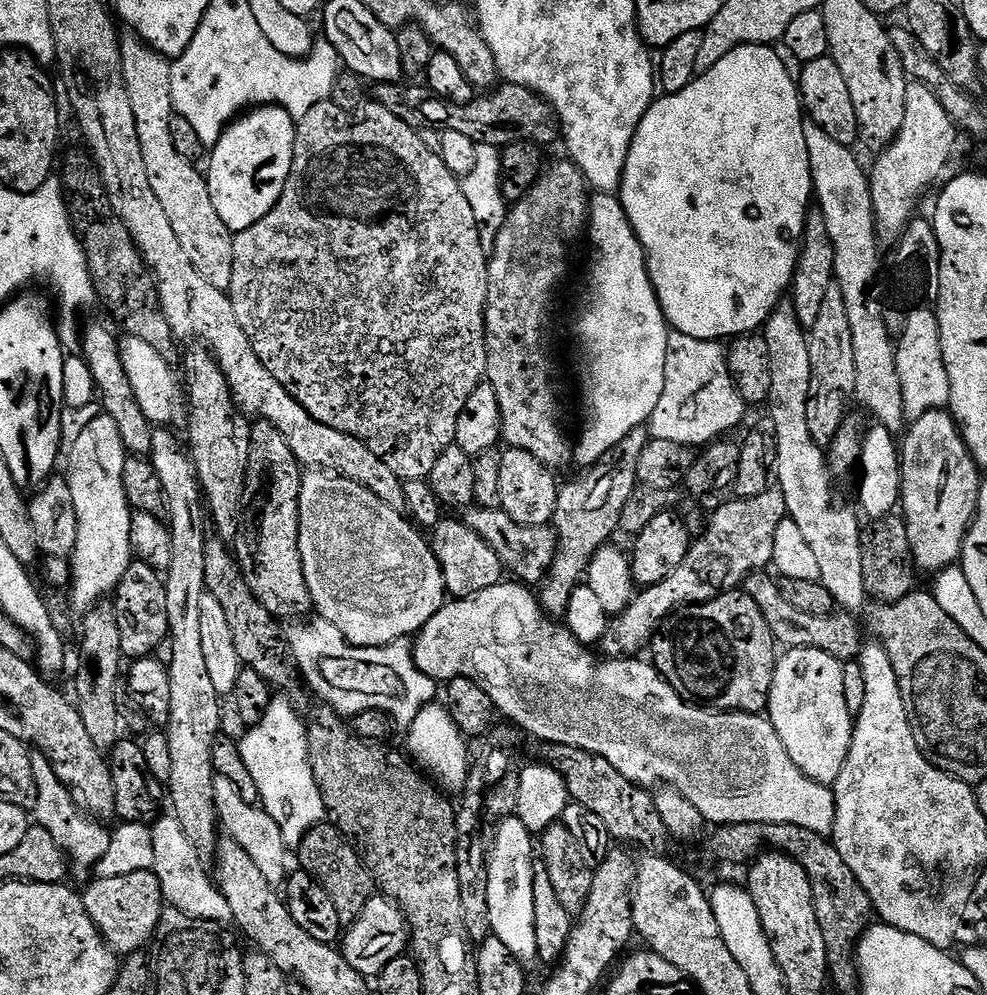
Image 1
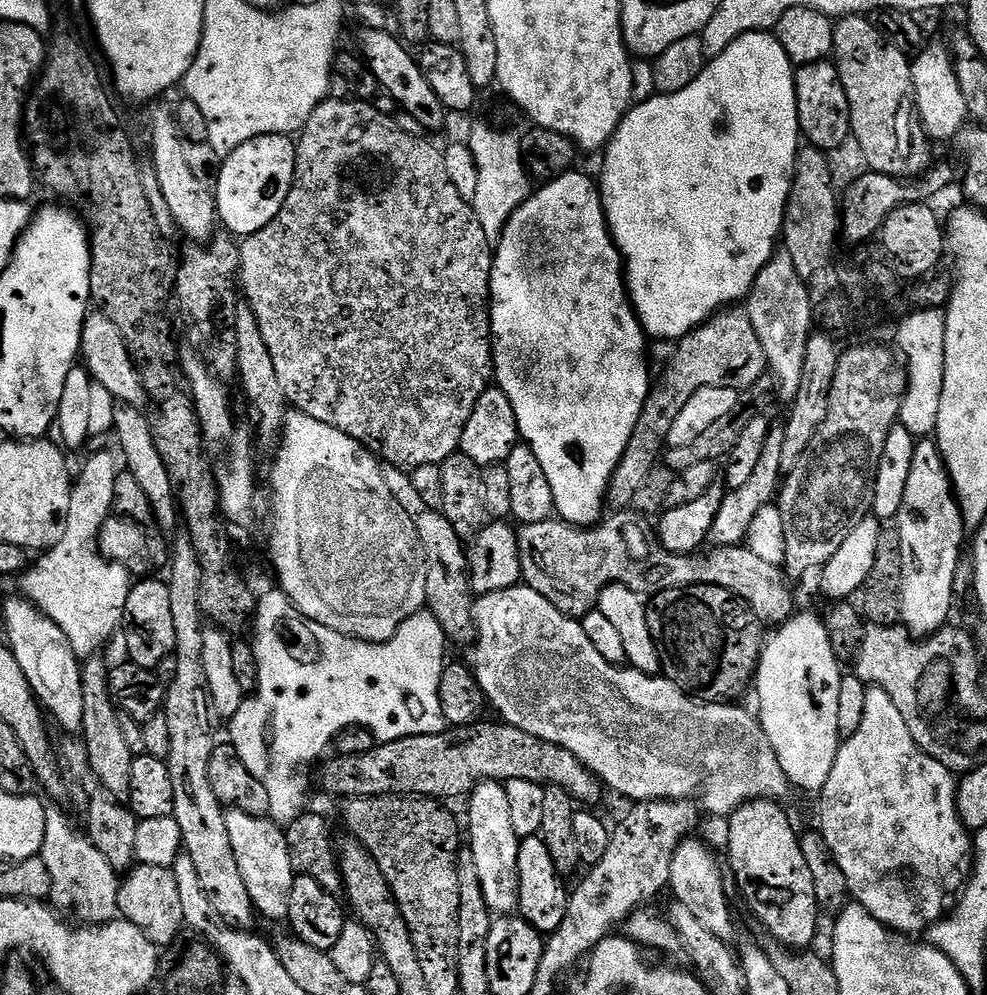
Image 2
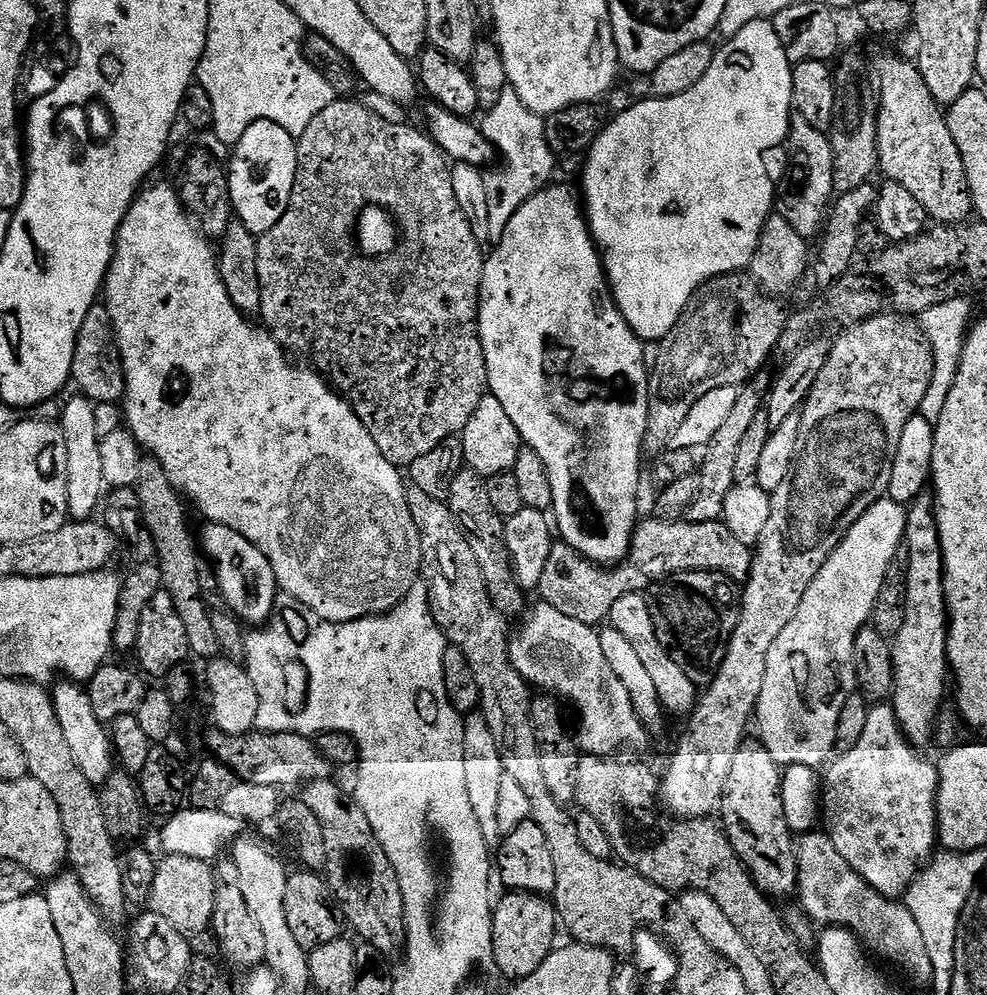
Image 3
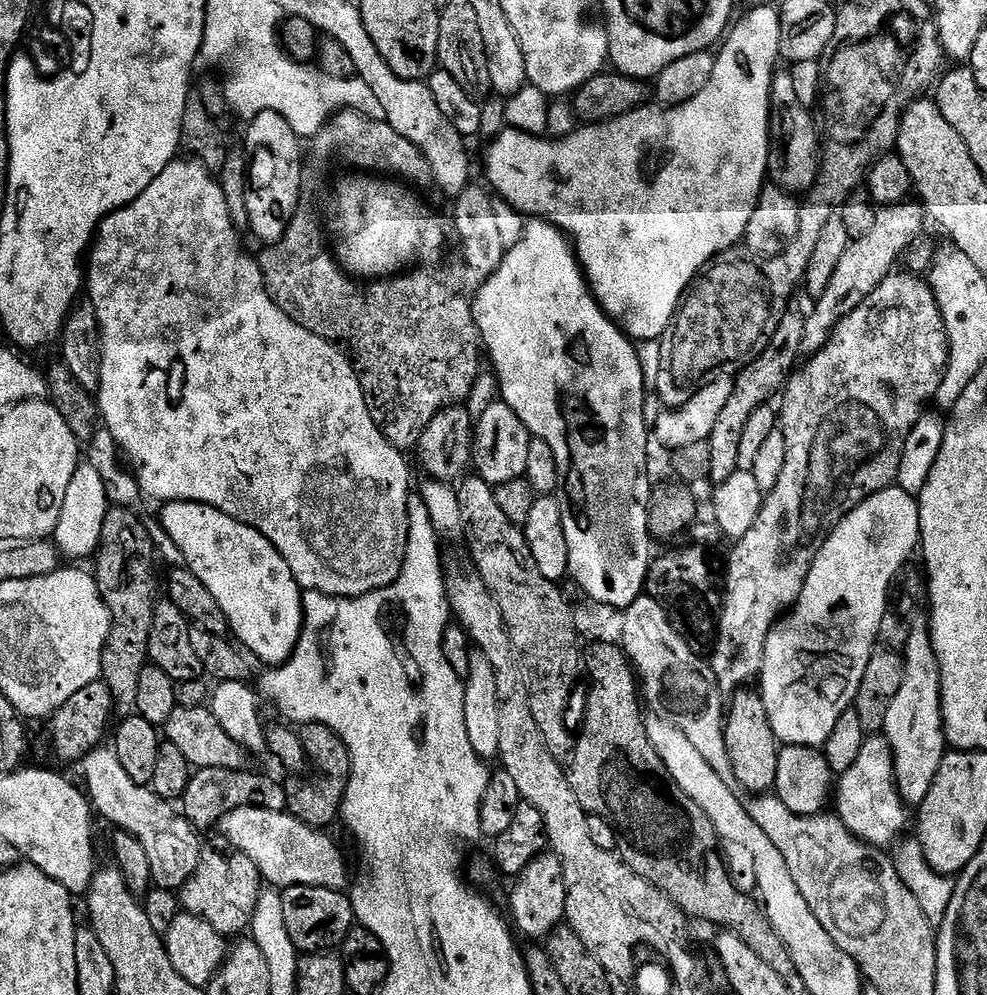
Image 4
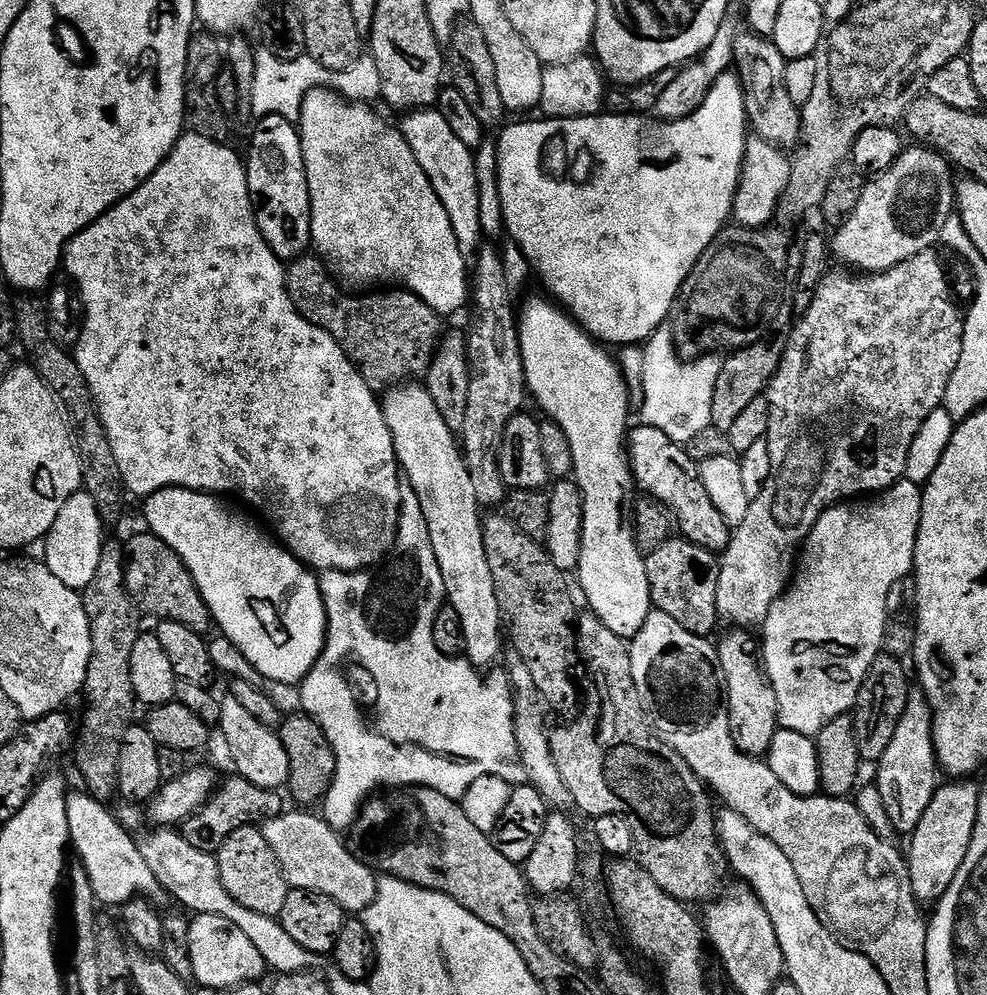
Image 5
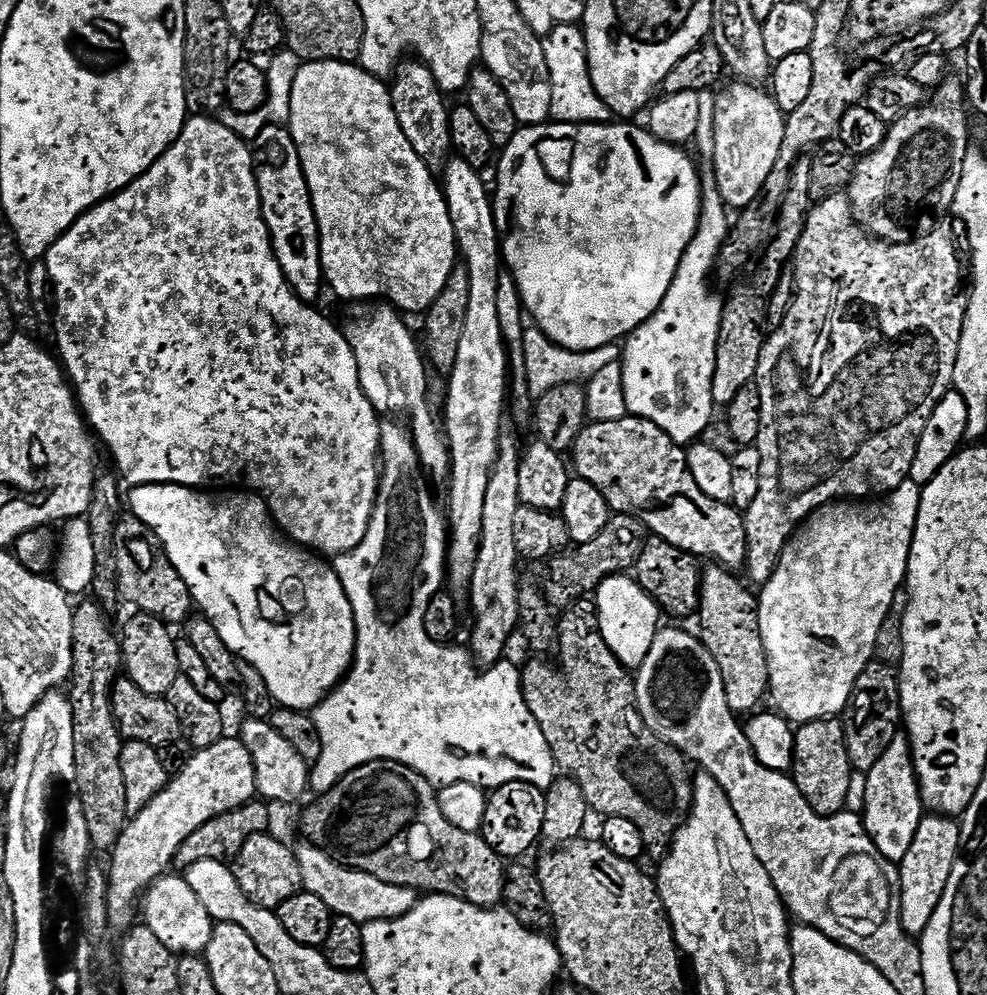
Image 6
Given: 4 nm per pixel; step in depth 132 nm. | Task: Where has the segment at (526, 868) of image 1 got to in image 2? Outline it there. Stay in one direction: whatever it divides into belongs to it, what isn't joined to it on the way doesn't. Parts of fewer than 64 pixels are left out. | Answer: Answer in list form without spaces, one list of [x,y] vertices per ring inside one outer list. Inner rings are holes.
[[[485,780],[467,797],[468,824],[466,820],[466,836],[472,839],[470,851],[474,854],[474,866],[478,866],[478,882],[482,886],[482,894],[486,898],[486,906],[493,914],[512,914],[520,907],[518,896],[518,846],[521,837],[514,834],[514,826],[510,819],[510,801],[506,799],[504,784],[499,780]]]

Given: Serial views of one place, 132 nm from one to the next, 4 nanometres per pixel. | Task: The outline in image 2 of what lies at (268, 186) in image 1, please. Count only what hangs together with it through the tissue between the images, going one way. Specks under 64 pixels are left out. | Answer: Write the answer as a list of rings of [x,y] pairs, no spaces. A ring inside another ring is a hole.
[[[259,136],[231,152],[223,161],[220,177],[214,183],[219,223],[233,237],[253,236],[282,210],[294,178],[296,145],[287,136]]]

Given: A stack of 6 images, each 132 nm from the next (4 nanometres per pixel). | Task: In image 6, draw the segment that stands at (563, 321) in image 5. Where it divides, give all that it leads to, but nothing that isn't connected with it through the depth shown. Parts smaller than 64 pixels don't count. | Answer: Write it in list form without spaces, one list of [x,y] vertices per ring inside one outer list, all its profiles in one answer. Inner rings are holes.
[[[628,574],[607,576],[595,590],[594,603],[602,638],[606,638],[606,646],[610,646],[618,662],[622,662],[625,668],[629,670],[640,668],[642,662],[646,662],[646,654],[650,654],[650,646],[662,627],[660,605]]]

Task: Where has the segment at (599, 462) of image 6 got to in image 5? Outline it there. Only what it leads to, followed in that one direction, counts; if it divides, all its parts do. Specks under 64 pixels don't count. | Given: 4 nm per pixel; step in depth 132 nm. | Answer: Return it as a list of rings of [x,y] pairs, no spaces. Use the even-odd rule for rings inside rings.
[[[647,426],[639,427],[633,427],[626,440],[626,452],[630,457],[630,467],[635,487],[637,489],[641,488],[644,492],[649,492],[654,498],[653,501],[665,504],[672,511],[679,531],[680,528],[684,531],[681,532],[683,539],[688,540],[691,544],[697,544],[700,548],[706,548],[713,554],[723,553],[724,549],[728,547],[730,539],[730,524],[724,518],[721,505],[715,499],[712,501],[707,486],[696,477],[697,465],[687,456],[685,449],[672,441],[666,434],[662,434],[662,430]]]

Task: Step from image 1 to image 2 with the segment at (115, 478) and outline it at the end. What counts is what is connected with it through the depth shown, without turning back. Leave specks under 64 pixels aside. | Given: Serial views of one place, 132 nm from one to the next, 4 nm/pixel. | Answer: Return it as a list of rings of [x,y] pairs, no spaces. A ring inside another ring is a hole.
[[[96,452],[84,464],[80,477],[75,477],[70,494],[70,510],[66,518],[66,531],[53,548],[47,549],[40,561],[33,563],[19,577],[19,591],[34,605],[39,608],[41,614],[48,616],[59,626],[62,634],[70,642],[70,646],[81,658],[97,655],[100,647],[111,638],[117,635],[118,629],[124,623],[124,611],[126,610],[126,598],[128,591],[132,588],[133,581],[122,565],[113,564],[98,551],[98,540],[94,534],[99,534],[104,523],[108,521],[113,511],[114,502],[114,478],[118,471],[116,460],[108,452]]]

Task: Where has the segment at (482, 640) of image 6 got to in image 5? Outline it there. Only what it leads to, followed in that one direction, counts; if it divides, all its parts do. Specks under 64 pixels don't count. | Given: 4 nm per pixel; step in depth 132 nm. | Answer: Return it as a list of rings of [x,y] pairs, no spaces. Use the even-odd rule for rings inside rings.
[[[485,245],[479,249],[476,258],[478,262],[476,264],[476,278],[474,280],[474,286],[472,285],[472,300],[475,304],[476,302],[476,317],[472,320],[472,325],[468,328],[468,357],[466,357],[466,363],[468,365],[468,377],[470,378],[470,394],[468,395],[468,401],[466,402],[466,418],[464,419],[464,426],[462,429],[462,451],[465,460],[468,462],[468,469],[470,470],[470,478],[474,482],[474,490],[476,491],[476,499],[480,501],[481,505],[488,506],[488,504],[496,504],[498,502],[503,503],[507,495],[507,487],[505,485],[503,477],[500,476],[498,471],[498,445],[504,435],[504,428],[508,424],[508,419],[511,416],[517,415],[521,411],[520,408],[526,401],[526,385],[524,383],[524,363],[520,357],[520,337],[518,335],[518,320],[514,315],[514,308],[512,312],[512,285],[508,280],[508,276],[505,274],[504,259],[501,253],[496,249],[496,251]]]

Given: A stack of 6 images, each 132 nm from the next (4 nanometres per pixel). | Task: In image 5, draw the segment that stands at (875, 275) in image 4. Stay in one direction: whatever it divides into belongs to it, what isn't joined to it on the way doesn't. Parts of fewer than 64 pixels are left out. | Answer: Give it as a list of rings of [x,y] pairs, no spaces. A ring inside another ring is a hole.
[[[905,147],[904,153],[898,162],[894,162],[894,166],[890,166],[890,170],[871,177],[865,183],[862,198],[858,198],[858,206],[854,206],[854,214],[850,214],[843,226],[835,229],[830,240],[831,251],[837,261],[840,259],[844,263],[841,265],[860,274],[885,272],[940,244],[942,226],[946,226],[949,216],[954,212],[954,168],[935,147],[916,147],[920,148]]]

